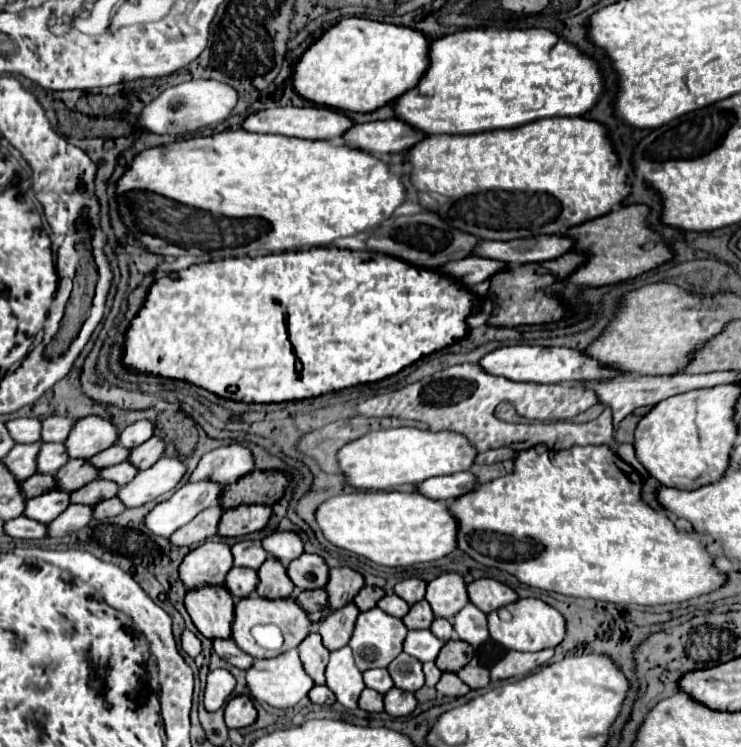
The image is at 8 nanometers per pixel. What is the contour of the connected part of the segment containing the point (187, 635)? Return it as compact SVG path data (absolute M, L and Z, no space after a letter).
M184 630L184 634L182 634L182 650L192 658L196 658L200 654L200 650L202 650L200 640L190 630Z

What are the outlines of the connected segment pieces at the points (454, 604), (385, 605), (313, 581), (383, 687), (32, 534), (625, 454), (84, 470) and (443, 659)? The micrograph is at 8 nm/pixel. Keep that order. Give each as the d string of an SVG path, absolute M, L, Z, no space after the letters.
M444 572L438 578L434 578L428 584L426 590L426 600L430 602L434 614L438 618L448 618L456 616L464 604L468 604L468 594L466 594L466 584L460 574L456 572Z
M396 594L384 596L384 598L378 602L378 606L380 606L386 614L392 614L392 616L396 616L396 618L404 618L404 616L408 614L408 610L410 610L410 606L408 606L400 596L396 596Z
M302 554L300 558L290 562L288 570L290 570L290 580L300 590L324 588L328 580L328 566L324 558L316 554Z
M386 668L366 670L366 672L364 672L364 684L366 684L368 688L374 688L374 690L380 692L380 694L386 694L386 692L394 686L394 682L392 682L392 678L390 678L390 674L388 674Z
M20 516L6 522L6 534L14 538L44 538L48 536L48 524Z
M620 444L620 446L618 446L618 456L620 456L624 462L628 462L630 466L634 466L634 468L640 472L640 476L642 476L642 478L648 478L646 468L644 468L644 466L640 464L640 460L636 458L634 444Z
M70 460L64 468L60 468L56 478L60 478L60 490L74 492L74 490L86 486L88 482L96 480L98 474L100 474L100 470L96 466L92 466L88 460Z
M450 640L442 646L442 650L436 658L436 666L442 672L458 672L460 668L464 668L470 662L472 656L474 656L474 648L468 642Z

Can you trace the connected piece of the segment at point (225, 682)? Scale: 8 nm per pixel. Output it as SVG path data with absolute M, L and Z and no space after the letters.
M220 668L208 674L208 684L206 684L206 692L204 692L204 706L208 712L214 712L218 708L222 708L228 700L232 690L236 688L236 678Z

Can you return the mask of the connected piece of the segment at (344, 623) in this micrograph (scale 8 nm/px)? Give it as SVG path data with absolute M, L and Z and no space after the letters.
M346 604L336 612L330 612L324 620L320 620L318 634L322 636L322 642L328 650L338 650L348 644L358 612L360 610L356 608L356 604Z

